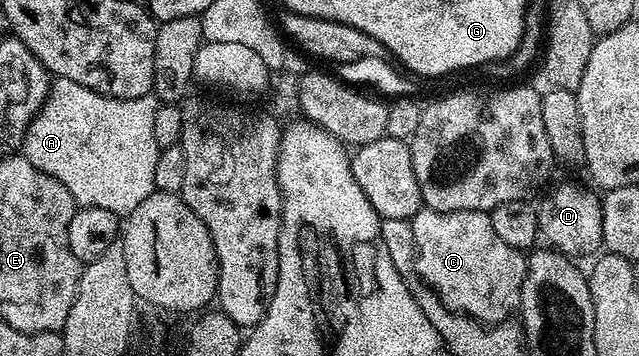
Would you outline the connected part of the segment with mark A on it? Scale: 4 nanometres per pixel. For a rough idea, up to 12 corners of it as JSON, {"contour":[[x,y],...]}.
{"contour":[[54,78],[21,153],[79,207],[155,193],[153,93]]}

